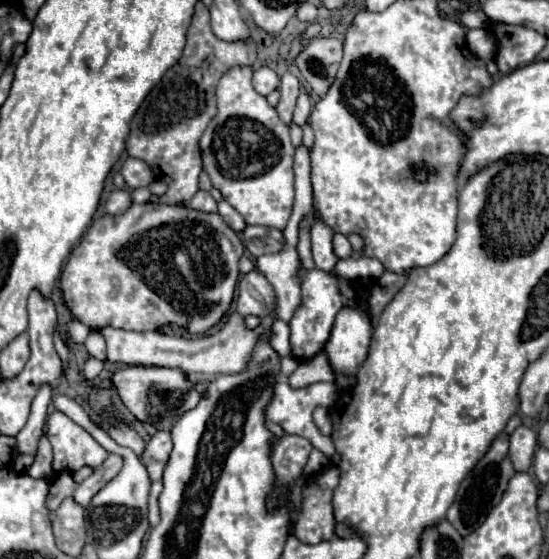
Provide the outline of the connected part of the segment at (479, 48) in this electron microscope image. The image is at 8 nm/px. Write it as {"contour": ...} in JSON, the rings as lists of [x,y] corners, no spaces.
{"contour":[[[477,28],[477,30],[467,30],[467,44],[471,48],[471,52],[475,56],[479,56],[481,60],[491,60],[495,56],[495,40],[493,36],[483,30],[483,28]]]}

